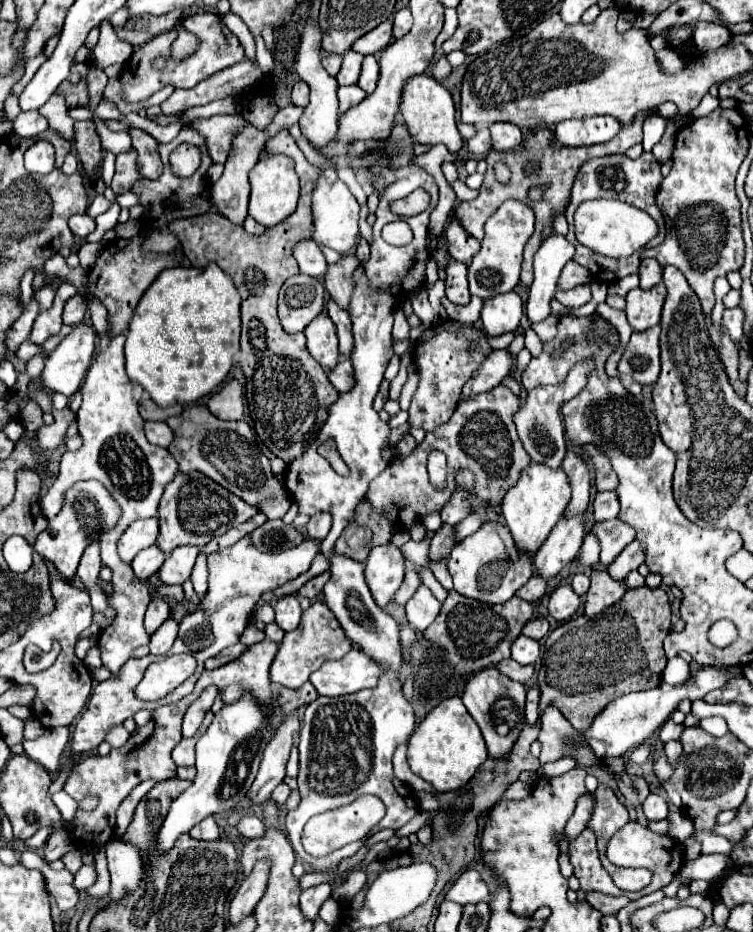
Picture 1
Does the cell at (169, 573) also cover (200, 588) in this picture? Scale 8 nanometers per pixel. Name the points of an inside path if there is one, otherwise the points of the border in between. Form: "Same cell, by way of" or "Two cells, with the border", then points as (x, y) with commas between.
Two cells, with the border (190, 579), (193, 567), (196, 563), (196, 558), (200, 553), (200, 548)

